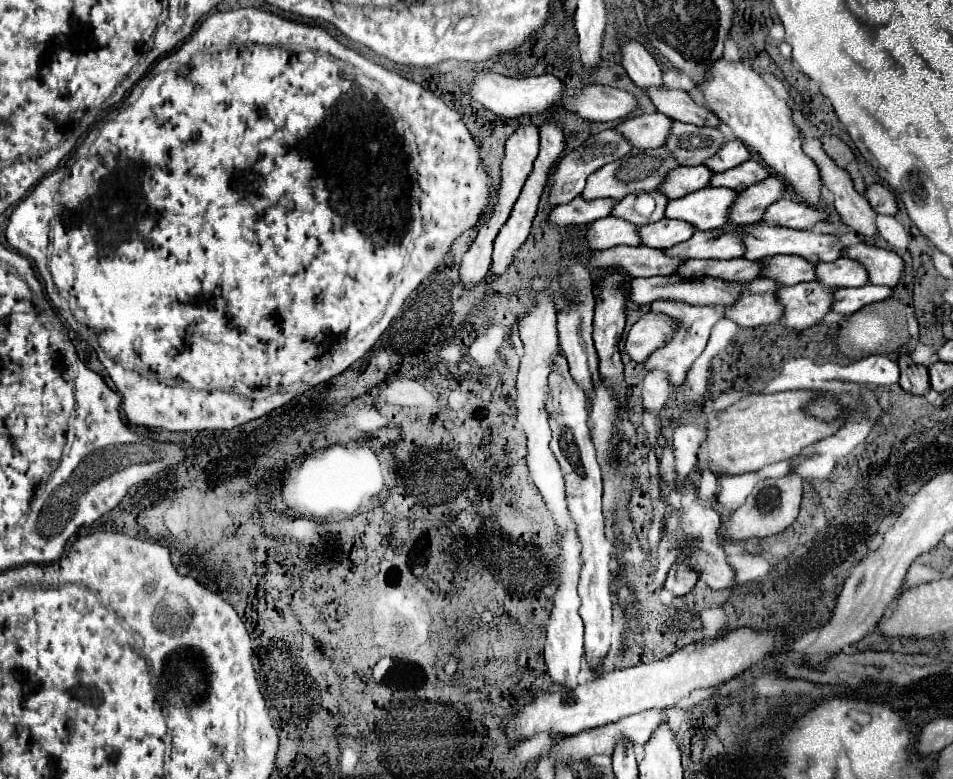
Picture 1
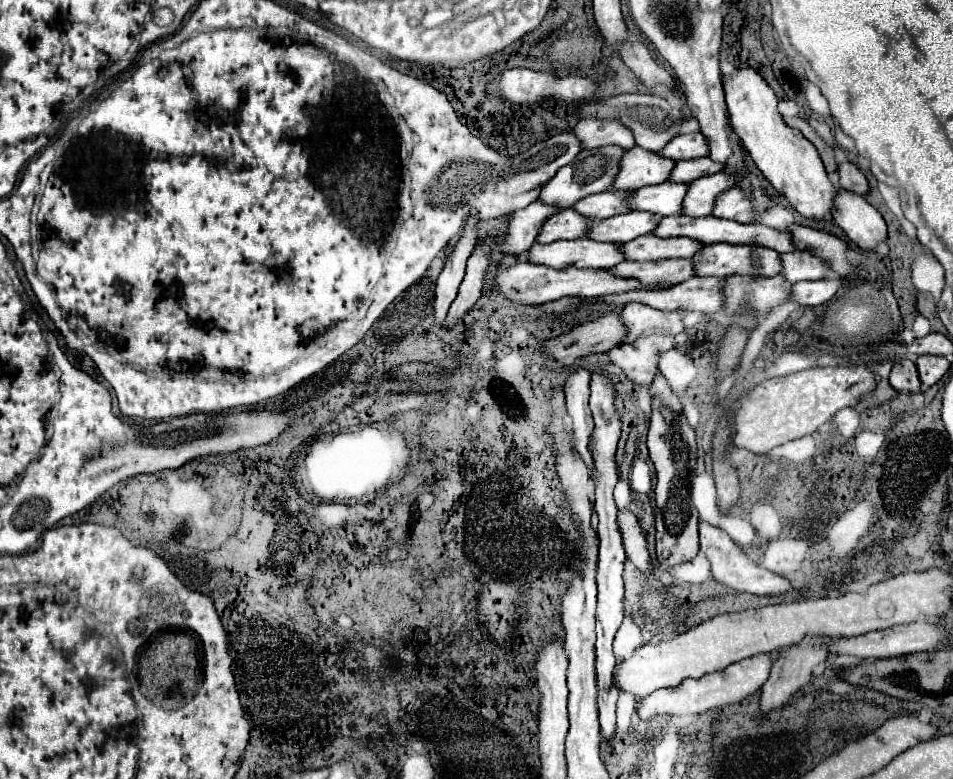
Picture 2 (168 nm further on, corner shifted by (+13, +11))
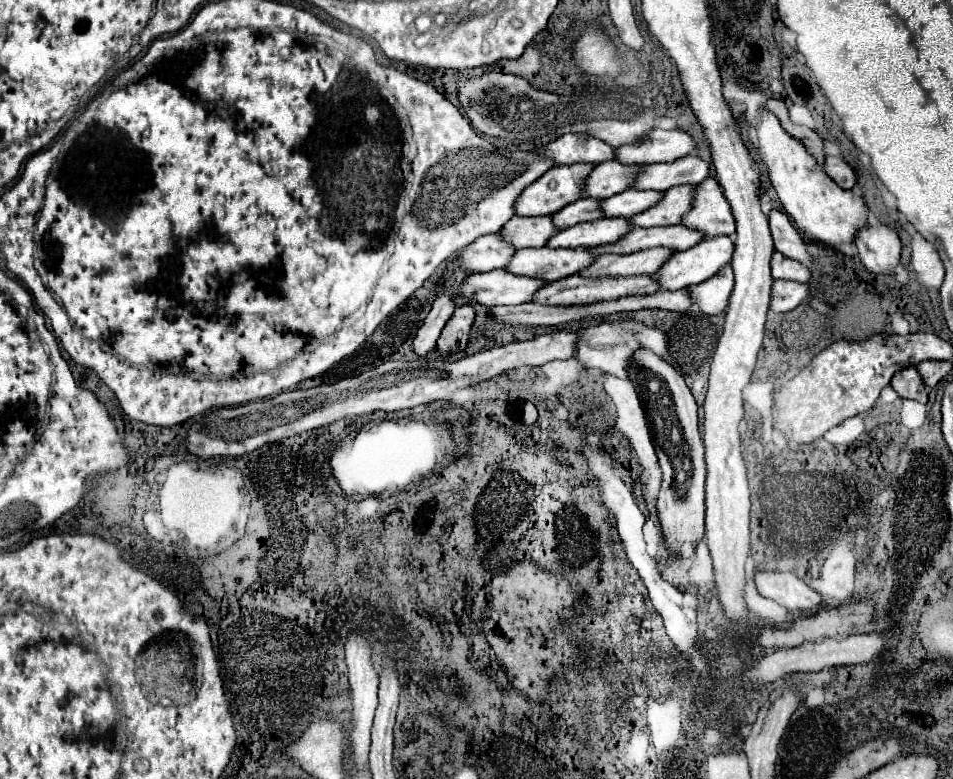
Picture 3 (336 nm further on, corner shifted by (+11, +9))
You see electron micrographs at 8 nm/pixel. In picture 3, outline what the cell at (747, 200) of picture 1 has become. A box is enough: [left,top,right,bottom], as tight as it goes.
[633,185,695,227]

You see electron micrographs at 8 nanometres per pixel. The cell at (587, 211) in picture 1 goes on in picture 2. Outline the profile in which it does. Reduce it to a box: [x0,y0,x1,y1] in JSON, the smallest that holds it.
[503,201,561,255]

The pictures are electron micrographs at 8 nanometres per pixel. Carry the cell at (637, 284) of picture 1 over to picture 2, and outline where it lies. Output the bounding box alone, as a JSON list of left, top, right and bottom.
[495,263,665,305]

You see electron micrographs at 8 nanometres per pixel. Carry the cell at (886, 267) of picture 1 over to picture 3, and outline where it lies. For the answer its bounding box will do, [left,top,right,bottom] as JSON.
[769,209,813,265]

